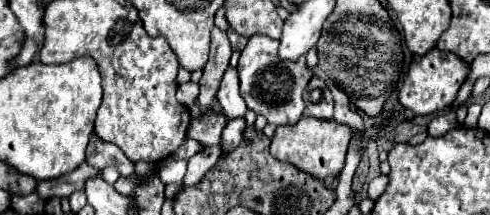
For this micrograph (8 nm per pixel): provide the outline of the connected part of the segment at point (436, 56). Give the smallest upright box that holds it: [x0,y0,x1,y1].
[399,48,471,114]

